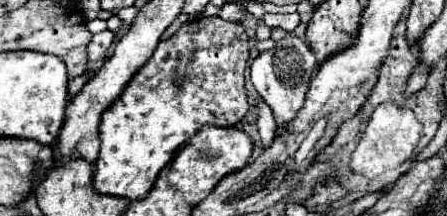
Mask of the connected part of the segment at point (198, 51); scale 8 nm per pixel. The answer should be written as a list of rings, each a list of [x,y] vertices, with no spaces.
[[[219,16],[197,18],[183,24],[171,38],[161,40],[153,56],[133,74],[129,86],[121,96],[101,114],[99,140],[101,150],[95,162],[93,188],[101,194],[125,196],[141,200],[151,190],[157,174],[173,160],[173,154],[205,124],[235,126],[249,110],[245,92],[245,66],[247,66],[247,34],[239,22],[225,22]]]

